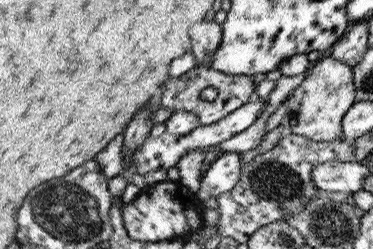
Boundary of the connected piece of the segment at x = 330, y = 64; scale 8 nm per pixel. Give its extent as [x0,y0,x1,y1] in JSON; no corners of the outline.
[281,53,356,143]

